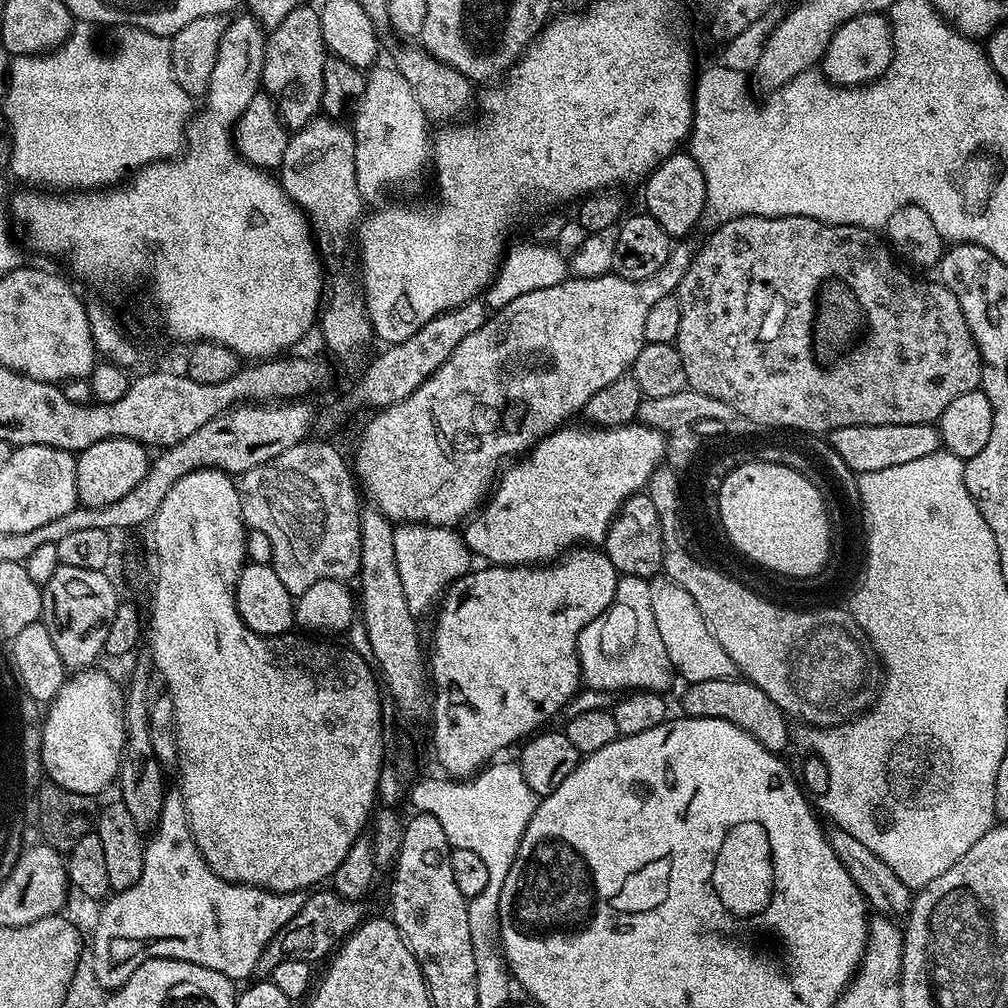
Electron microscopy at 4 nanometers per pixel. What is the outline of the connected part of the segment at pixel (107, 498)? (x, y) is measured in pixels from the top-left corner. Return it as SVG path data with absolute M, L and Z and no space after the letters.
M110 438L102 442L94 442L86 450L76 456L76 498L85 508L101 508L110 506L110 502L118 502L122 494L127 494L146 478L150 452L145 445L130 438Z

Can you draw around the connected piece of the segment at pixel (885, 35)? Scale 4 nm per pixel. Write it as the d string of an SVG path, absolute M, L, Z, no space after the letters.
M874 12L850 18L830 38L824 51L822 71L832 84L841 88L855 88L871 84L883 76L892 61L892 26L887 15Z

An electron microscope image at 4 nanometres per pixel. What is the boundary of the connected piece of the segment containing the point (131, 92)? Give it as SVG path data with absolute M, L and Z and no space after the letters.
M83 22L73 23L72 32L57 48L41 52L39 56L17 56L11 61L6 73L8 79L8 93L4 96L3 119L8 121L8 128L12 131L12 163L10 172L20 180L25 180L25 185L39 186L44 190L99 190L119 185L127 181L128 177L139 168L153 164L159 160L171 160L180 155L186 144L188 122L194 115L193 97L178 86L178 78L174 78L174 70L170 62L171 39L167 36L150 34L150 30L141 28L121 27L116 36L116 49L112 56L103 56L96 49L92 41L93 25Z

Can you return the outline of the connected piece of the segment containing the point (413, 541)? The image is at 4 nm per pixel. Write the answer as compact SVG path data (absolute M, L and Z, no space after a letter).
M397 523L394 527L394 558L397 559L398 574L402 578L402 590L406 590L406 606L410 606L410 614L417 618L423 617L423 612L435 598L437 601L453 580L467 576L474 568L472 551L464 544L464 537L456 528L443 528L429 524Z

